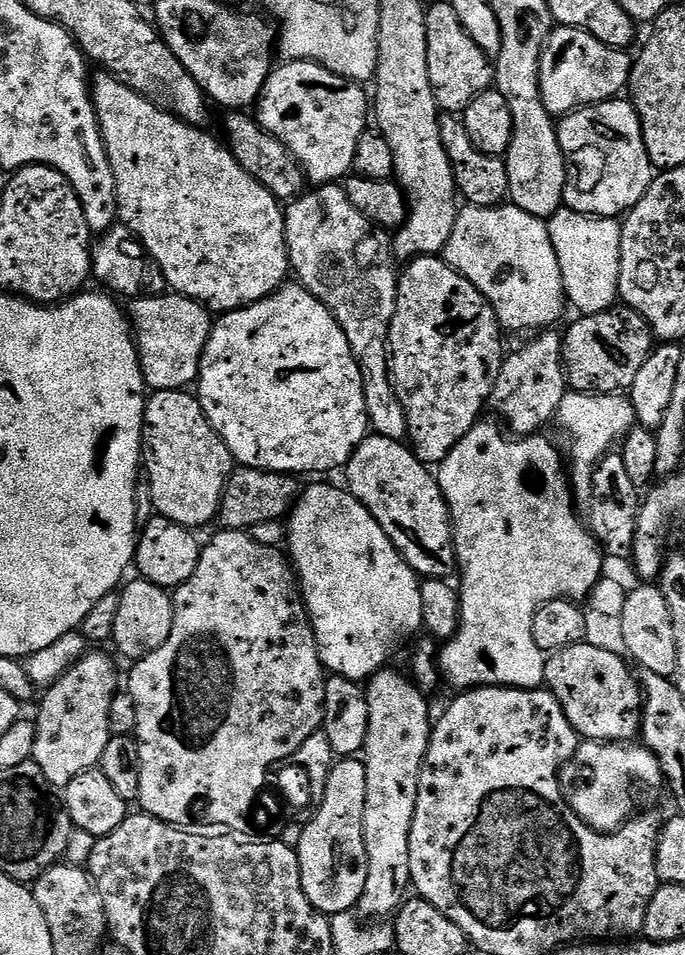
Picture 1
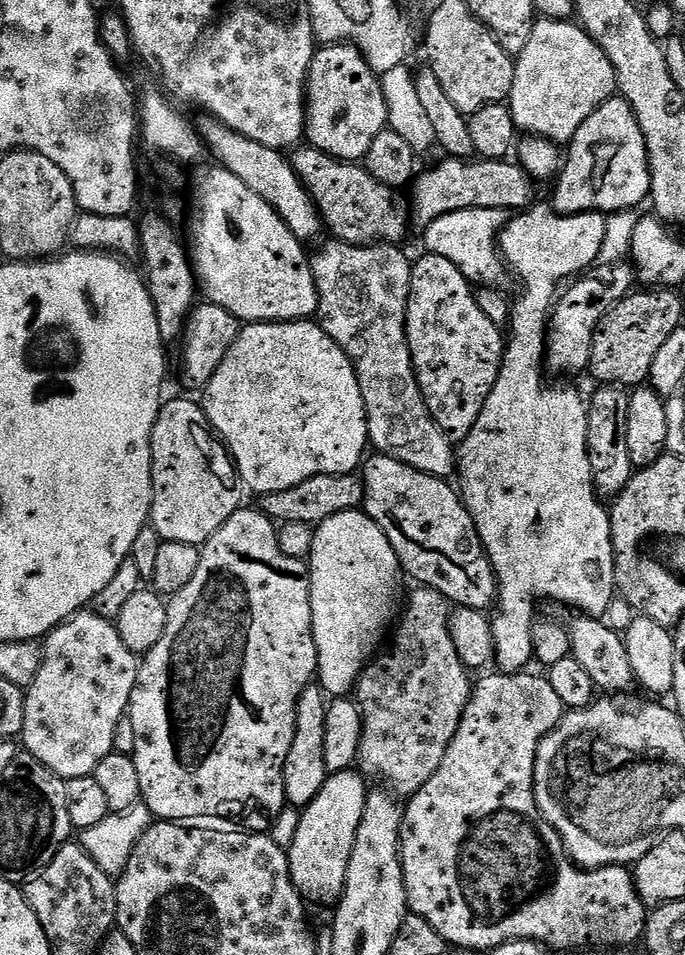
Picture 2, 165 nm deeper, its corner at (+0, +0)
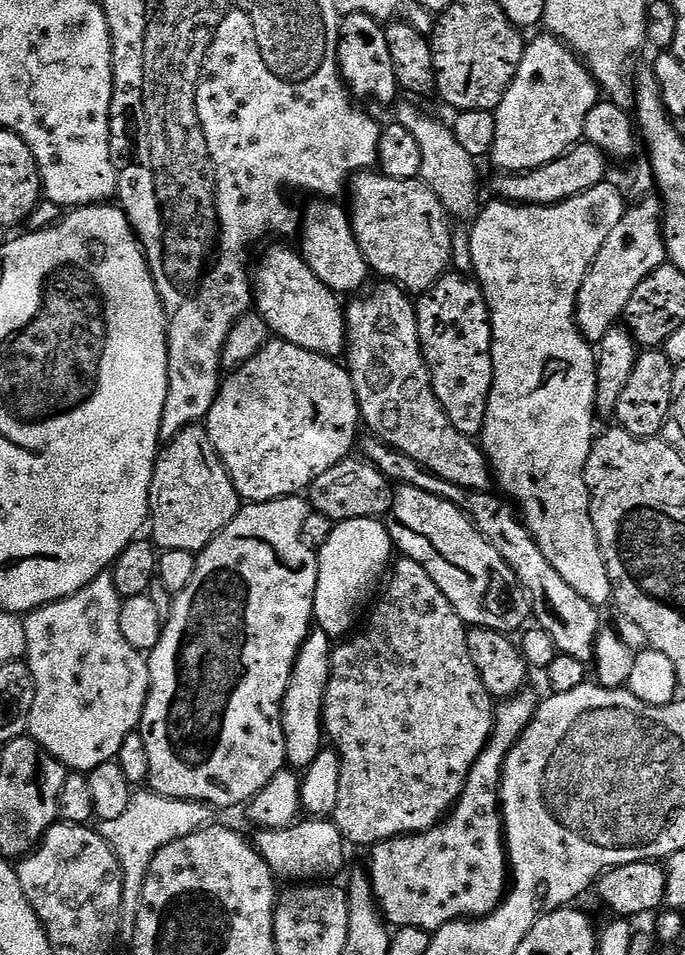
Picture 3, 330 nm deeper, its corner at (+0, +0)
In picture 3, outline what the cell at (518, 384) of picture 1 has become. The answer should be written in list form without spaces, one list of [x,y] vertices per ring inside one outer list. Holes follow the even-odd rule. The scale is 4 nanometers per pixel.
[[[649,194],[625,207],[622,222],[618,222],[618,226],[610,230],[610,238],[602,242],[602,250],[598,250],[594,262],[588,267],[582,290],[578,290],[576,325],[589,344],[600,344],[602,338],[606,338],[606,334],[621,323],[626,302],[630,302],[634,290],[638,290],[644,279],[665,262],[664,205],[660,203],[659,195]]]

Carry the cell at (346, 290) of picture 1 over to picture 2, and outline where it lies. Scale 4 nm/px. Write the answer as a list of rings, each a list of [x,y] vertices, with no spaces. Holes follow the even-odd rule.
[[[335,238],[329,241],[329,244],[322,245],[310,256],[320,299],[318,323],[324,333],[334,338],[334,342],[348,355],[354,366],[358,386],[362,390],[364,409],[368,415],[368,438],[371,447],[377,453],[394,458],[414,470],[422,470],[426,474],[441,478],[451,477],[456,466],[454,444],[428,413],[428,407],[416,381],[416,371],[412,365],[412,355],[408,349],[404,329],[413,261],[407,260],[399,252],[399,247],[390,244],[361,246],[343,244]]]

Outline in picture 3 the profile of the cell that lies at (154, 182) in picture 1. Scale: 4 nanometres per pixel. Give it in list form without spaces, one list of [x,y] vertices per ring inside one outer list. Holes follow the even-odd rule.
[[[268,248],[264,252],[264,257],[261,258],[260,262],[255,263],[254,266],[254,308],[255,311],[260,313],[261,318],[266,322],[269,333],[273,337],[284,340],[287,344],[293,344],[298,346],[302,350],[310,350],[311,352],[317,352],[323,356],[331,356],[333,358],[339,357],[345,351],[346,348],[346,308],[342,303],[340,305],[341,297],[337,293],[332,292],[327,288],[318,278],[318,274],[314,274],[314,270],[310,270],[310,266],[304,261],[303,256],[300,255],[299,251],[293,250],[292,252],[288,248]]]

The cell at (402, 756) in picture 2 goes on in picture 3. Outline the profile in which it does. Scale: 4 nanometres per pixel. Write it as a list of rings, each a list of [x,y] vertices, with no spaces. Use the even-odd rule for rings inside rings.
[[[407,558],[397,559],[391,565],[387,580],[388,589],[385,590],[384,597],[380,601],[379,599],[375,601],[376,609],[373,610],[372,617],[368,620],[368,629],[365,632],[357,631],[351,638],[333,647],[330,682],[326,686],[326,698],[324,699],[324,731],[331,747],[340,756],[338,806],[334,813],[334,823],[349,845],[375,846],[381,844],[383,840],[393,840],[396,836],[411,836],[414,832],[425,832],[436,827],[456,807],[456,801],[460,799],[462,790],[468,781],[468,772],[472,764],[482,754],[482,750],[488,744],[488,739],[492,736],[494,697],[486,690],[478,674],[478,666],[474,666],[474,658],[470,658],[468,628],[464,620],[458,618],[446,594],[442,594],[442,590],[434,586],[434,578],[430,578],[430,574],[426,574],[426,570],[418,566],[418,562]]]

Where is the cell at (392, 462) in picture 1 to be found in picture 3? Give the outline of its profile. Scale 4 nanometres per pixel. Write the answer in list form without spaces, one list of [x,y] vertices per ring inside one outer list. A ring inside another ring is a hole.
[[[401,484],[392,493],[390,519],[386,527],[395,551],[401,557],[418,562],[418,566],[422,566],[422,570],[434,578],[434,586],[446,594],[450,606],[454,606],[458,618],[462,618],[465,625],[513,634],[516,631],[519,633],[529,623],[527,620],[532,616],[532,605],[528,593],[502,554],[498,554],[498,550],[494,550],[494,546],[490,546],[490,542],[478,534],[464,509],[449,500],[438,498],[436,494],[426,494],[426,490],[418,490],[418,486]]]

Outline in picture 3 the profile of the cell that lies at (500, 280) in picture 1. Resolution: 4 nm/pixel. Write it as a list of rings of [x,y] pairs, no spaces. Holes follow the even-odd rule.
[[[412,104],[402,105],[396,116],[396,122],[409,130],[410,134],[417,139],[421,147],[422,170],[419,179],[423,181],[430,190],[438,195],[445,209],[451,217],[464,220],[466,216],[473,217],[480,208],[478,202],[478,174],[475,159],[468,155],[466,150],[459,145],[454,138],[451,127],[438,122],[424,111]]]

